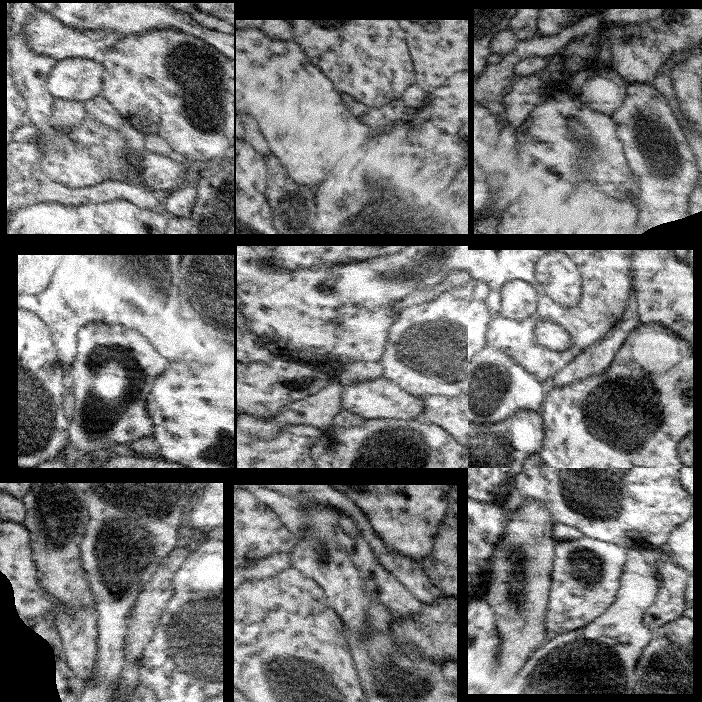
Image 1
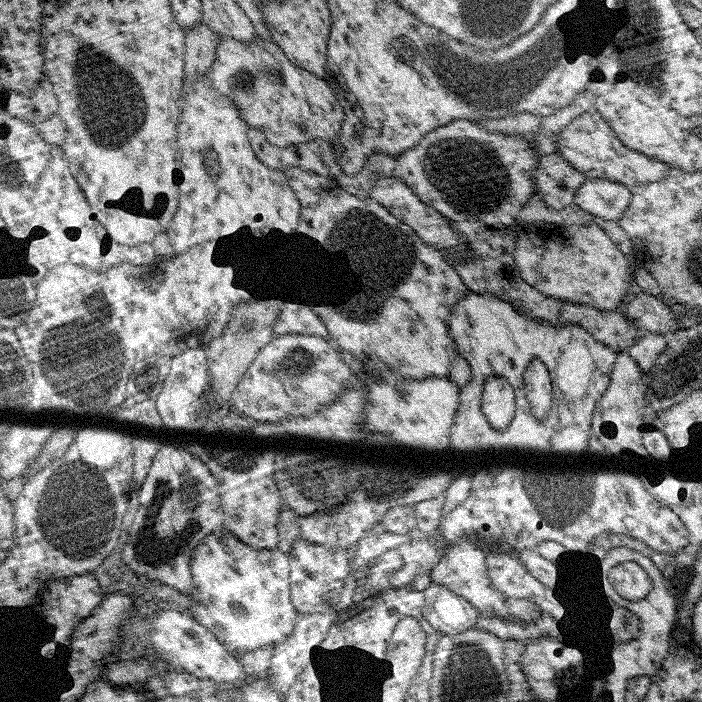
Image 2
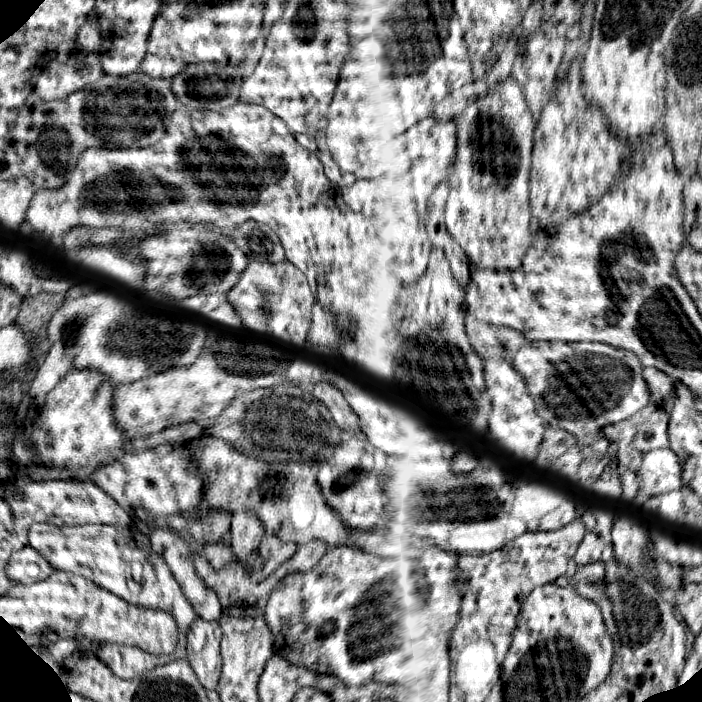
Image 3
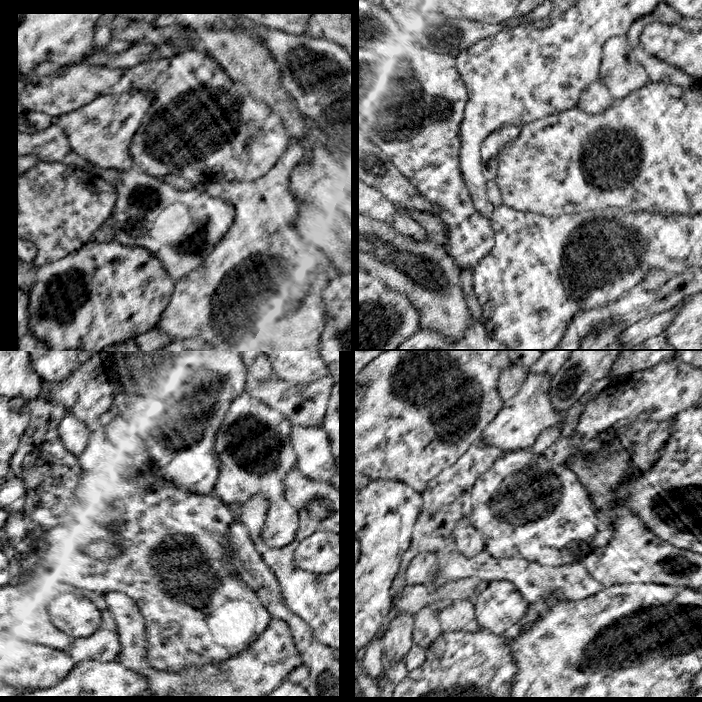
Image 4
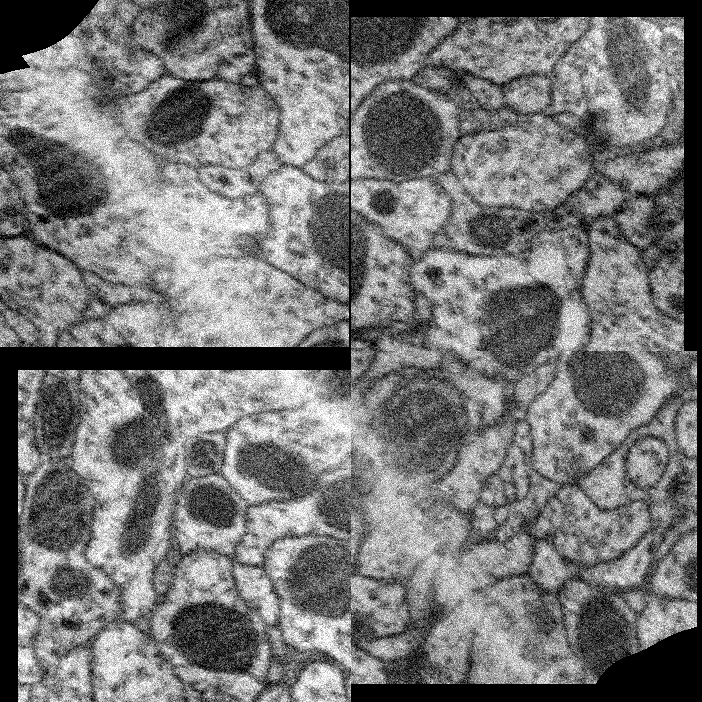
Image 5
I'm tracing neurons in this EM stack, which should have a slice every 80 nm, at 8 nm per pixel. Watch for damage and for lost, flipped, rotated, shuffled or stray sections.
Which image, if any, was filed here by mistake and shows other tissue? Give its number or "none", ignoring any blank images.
none

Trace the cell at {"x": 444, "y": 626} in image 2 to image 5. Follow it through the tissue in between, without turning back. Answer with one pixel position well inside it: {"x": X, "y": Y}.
{"x": 547, "y": 569}

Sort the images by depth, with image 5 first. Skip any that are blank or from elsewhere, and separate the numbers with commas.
5, 3, 2, 1, 4

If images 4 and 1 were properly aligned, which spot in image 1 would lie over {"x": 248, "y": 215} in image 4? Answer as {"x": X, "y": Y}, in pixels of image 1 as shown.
{"x": 83, "y": 314}

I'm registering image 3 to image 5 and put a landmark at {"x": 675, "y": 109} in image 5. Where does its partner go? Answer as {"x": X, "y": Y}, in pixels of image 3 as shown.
{"x": 689, "y": 566}

